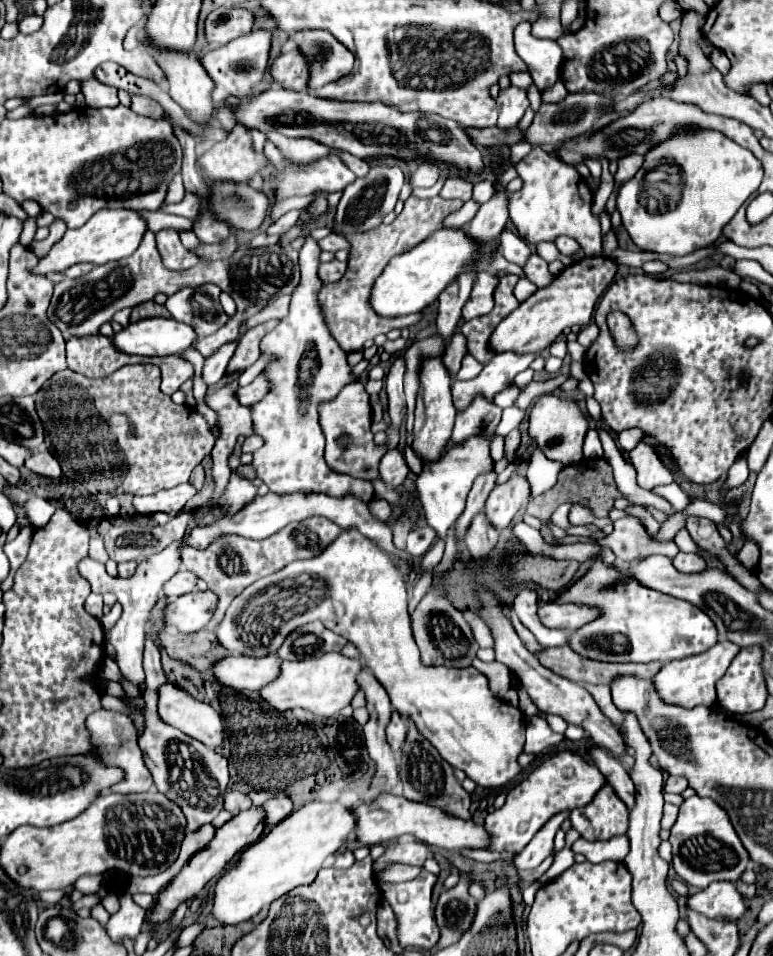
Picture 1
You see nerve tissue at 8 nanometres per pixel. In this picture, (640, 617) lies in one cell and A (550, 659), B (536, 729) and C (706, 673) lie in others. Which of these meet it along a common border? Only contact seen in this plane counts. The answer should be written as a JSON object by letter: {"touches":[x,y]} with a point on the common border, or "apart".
{"A":{"touches":[610,662]},"B":"apart","C":{"touches":[691,655]}}

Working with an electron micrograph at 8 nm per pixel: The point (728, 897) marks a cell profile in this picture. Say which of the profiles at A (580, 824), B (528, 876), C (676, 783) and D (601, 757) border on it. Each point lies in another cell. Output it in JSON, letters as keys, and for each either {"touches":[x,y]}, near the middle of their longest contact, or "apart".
{"A":"apart","B":"apart","C":"apart","D":"apart"}

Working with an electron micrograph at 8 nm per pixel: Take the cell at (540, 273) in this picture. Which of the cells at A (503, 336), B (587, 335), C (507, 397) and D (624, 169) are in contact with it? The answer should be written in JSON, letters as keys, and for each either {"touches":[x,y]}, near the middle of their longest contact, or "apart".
{"A":{"touches":[547,284]},"B":"apart","C":"apart","D":"apart"}

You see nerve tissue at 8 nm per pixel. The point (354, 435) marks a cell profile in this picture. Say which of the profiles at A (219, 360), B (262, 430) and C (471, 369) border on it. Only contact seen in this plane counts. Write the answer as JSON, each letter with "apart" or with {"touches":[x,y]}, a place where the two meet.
{"A":"apart","B":{"touches":[328,401]},"C":"apart"}

